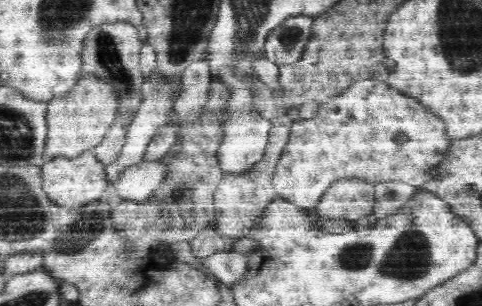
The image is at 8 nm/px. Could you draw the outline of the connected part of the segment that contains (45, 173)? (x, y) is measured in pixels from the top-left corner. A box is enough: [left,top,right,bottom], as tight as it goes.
[42,148,111,207]

